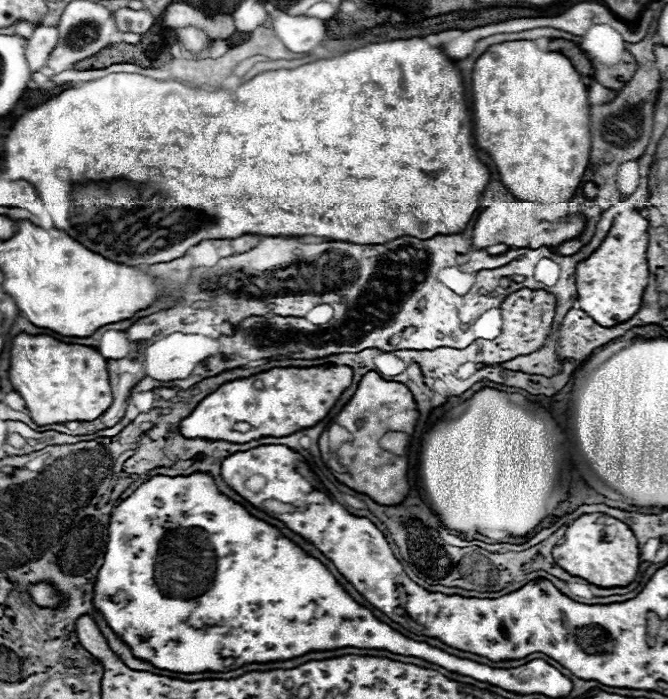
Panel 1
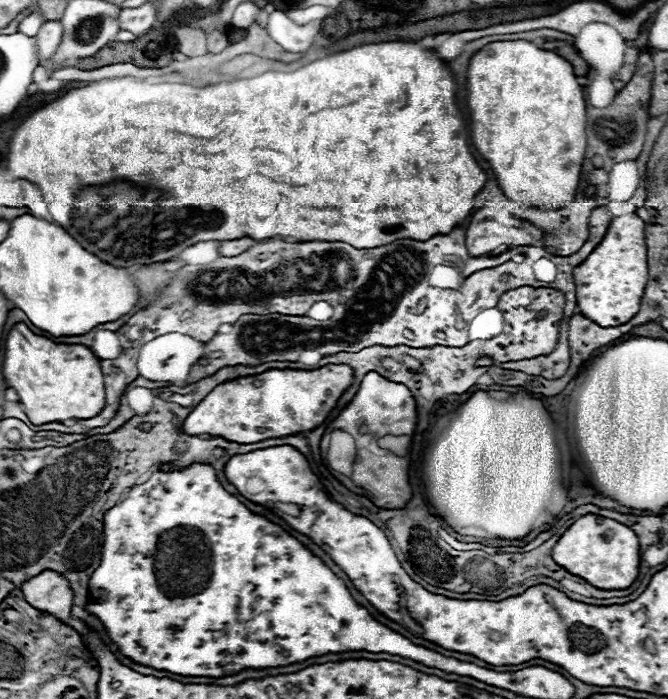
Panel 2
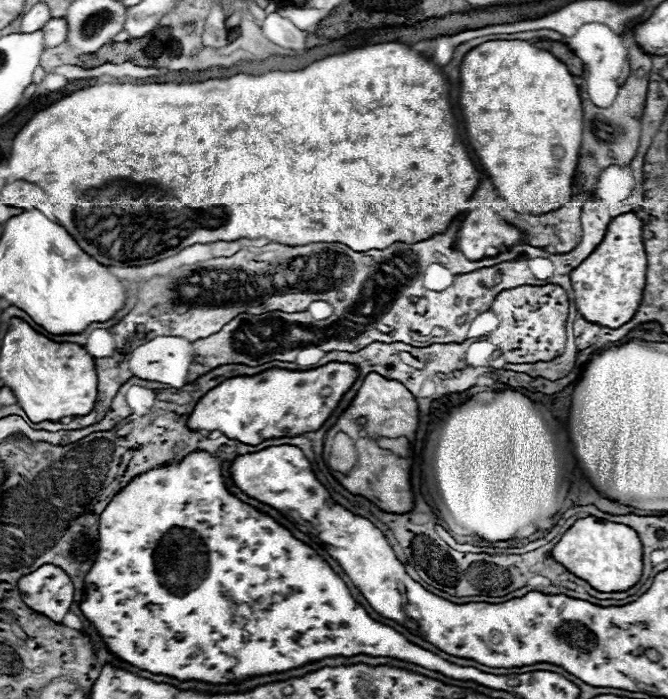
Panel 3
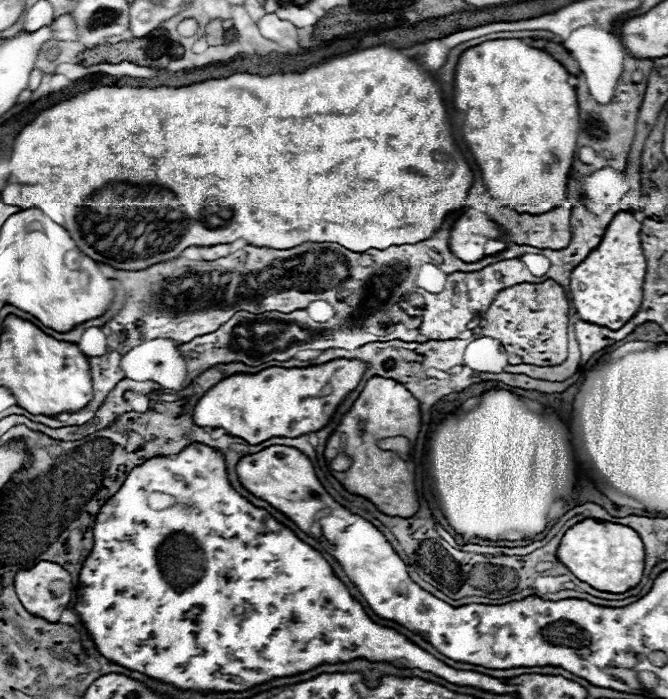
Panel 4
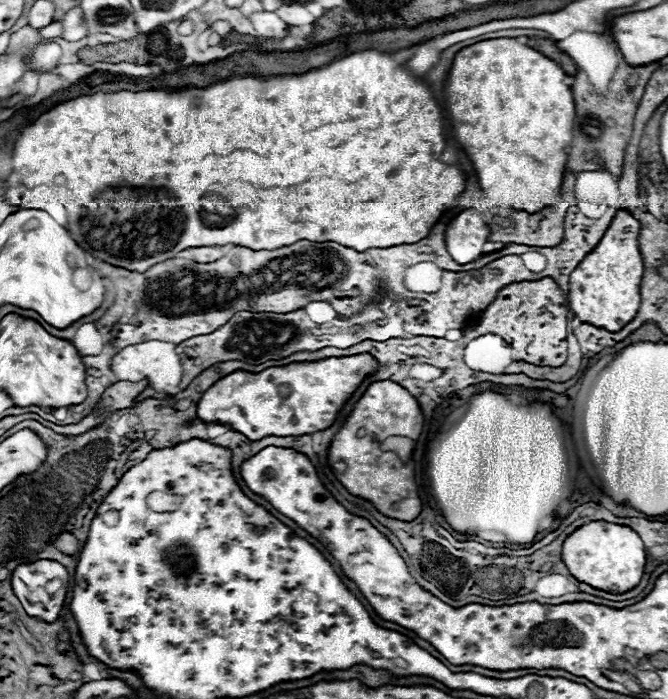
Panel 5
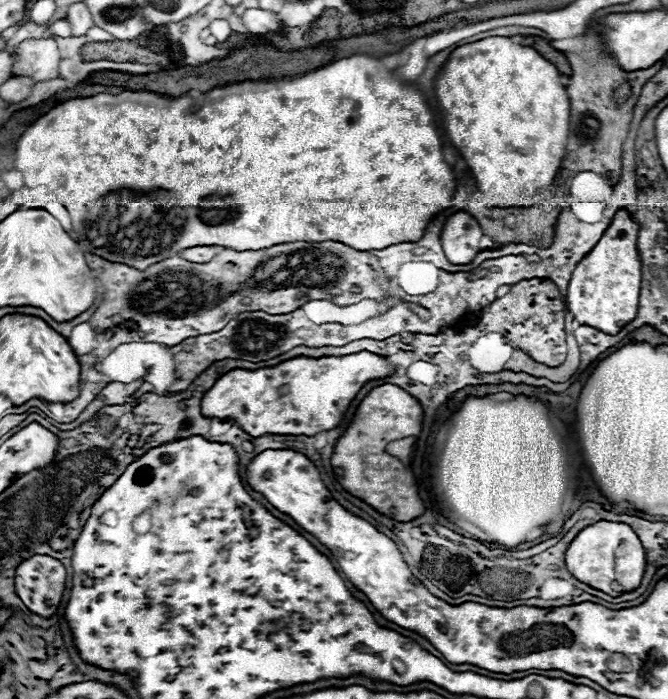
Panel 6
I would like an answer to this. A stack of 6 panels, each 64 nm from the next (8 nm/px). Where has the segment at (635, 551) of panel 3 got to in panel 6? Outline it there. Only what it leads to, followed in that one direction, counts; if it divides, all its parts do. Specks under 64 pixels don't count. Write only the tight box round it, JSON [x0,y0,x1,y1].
[564,520,646,596]

